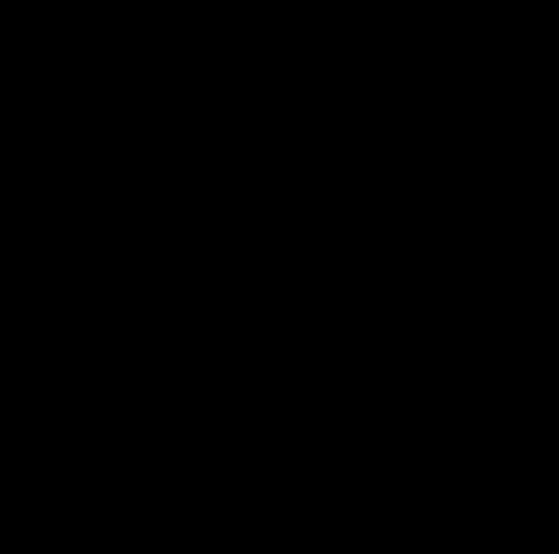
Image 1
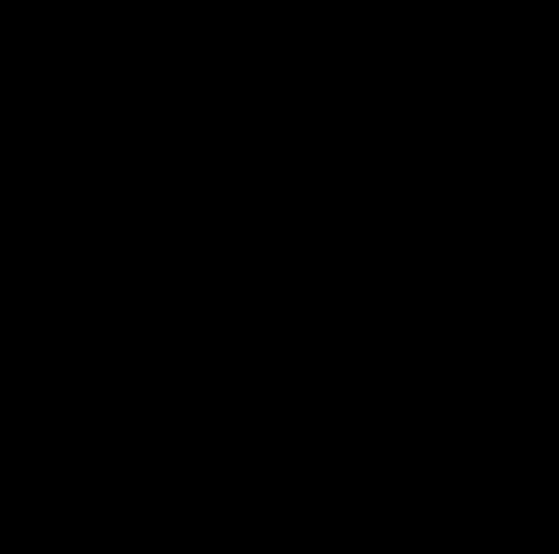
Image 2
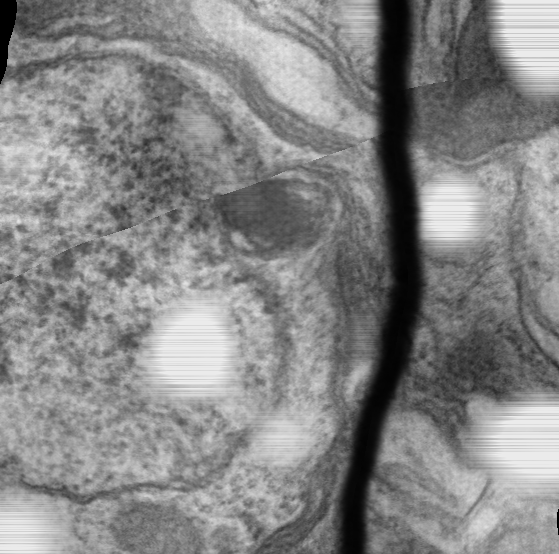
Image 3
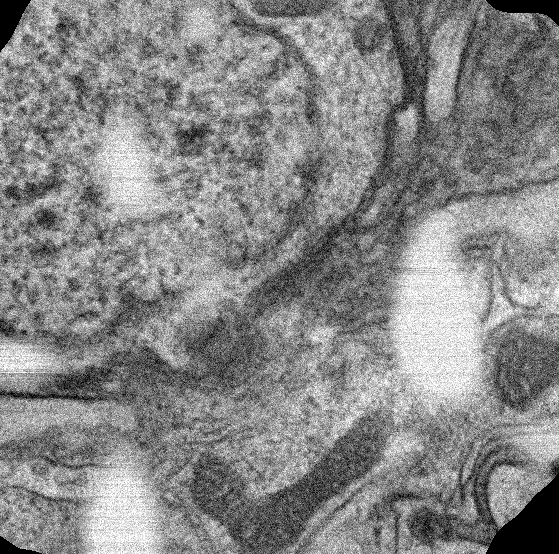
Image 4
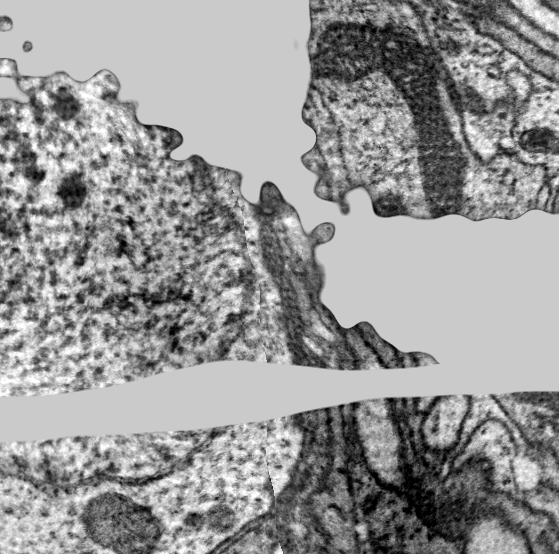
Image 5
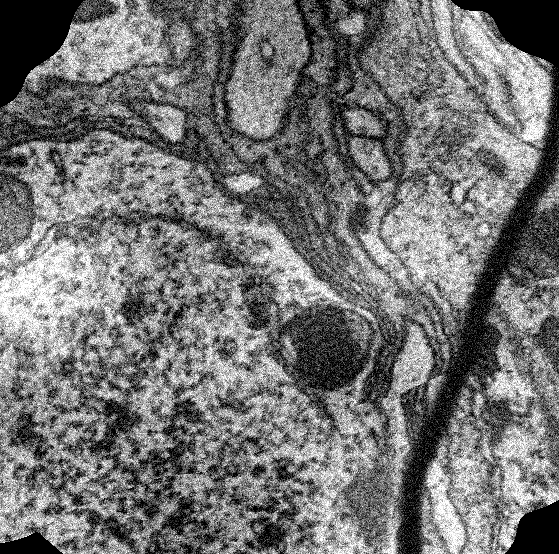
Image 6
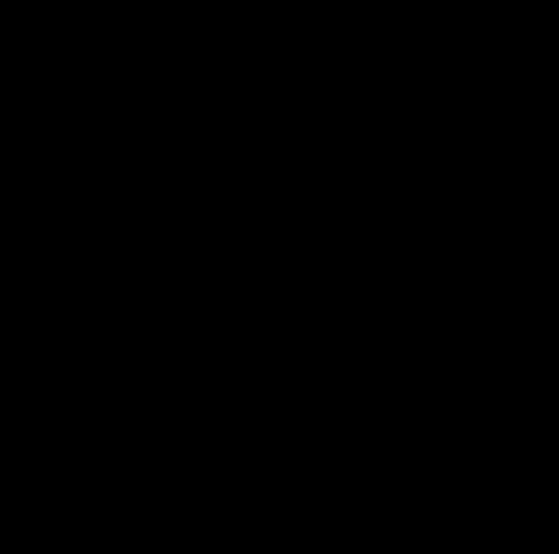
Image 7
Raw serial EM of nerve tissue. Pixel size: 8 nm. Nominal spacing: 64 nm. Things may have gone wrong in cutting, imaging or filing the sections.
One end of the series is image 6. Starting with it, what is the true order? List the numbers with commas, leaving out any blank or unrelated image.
6, 3, 4, 5

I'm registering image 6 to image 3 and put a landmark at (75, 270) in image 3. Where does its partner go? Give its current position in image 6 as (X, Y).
(151, 444)

